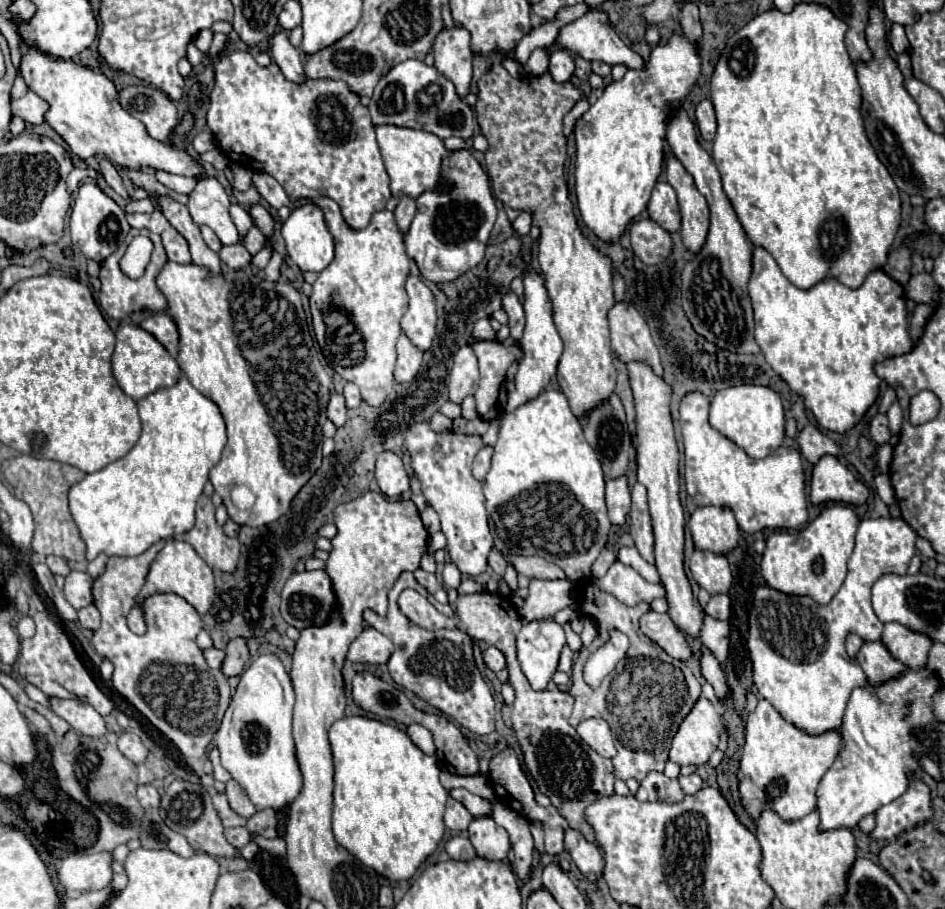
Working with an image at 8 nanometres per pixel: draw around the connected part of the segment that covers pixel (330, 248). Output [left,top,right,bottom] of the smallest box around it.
[282,204,334,272]

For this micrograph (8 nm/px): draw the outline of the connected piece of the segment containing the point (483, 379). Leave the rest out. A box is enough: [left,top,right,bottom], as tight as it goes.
[474,340,522,420]

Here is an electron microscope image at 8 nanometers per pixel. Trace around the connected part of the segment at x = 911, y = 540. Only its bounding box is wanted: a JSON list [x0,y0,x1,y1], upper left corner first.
[746,516,918,734]

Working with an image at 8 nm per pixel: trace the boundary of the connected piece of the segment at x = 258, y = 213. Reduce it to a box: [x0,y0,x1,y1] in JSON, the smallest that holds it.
[250,204,274,236]

